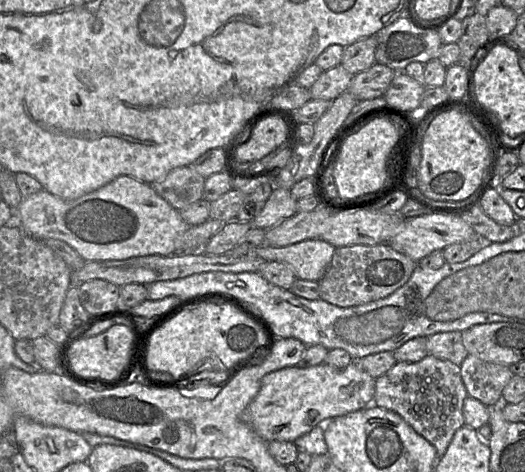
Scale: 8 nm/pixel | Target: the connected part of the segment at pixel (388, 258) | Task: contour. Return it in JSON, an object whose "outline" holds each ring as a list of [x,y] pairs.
{"outline":[[[388,243],[337,247],[330,265],[318,281],[320,298],[339,307],[352,307],[387,297],[409,280],[417,265]]]}

